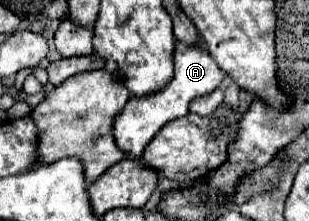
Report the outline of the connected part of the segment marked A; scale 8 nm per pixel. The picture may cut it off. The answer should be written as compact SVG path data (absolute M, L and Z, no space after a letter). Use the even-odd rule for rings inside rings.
M182 41L176 43L174 49L174 77L168 87L144 97L132 97L124 111L114 119L114 137L116 145L130 153L130 157L140 157L144 147L152 141L152 137L172 119L184 117L188 113L188 103L196 97L208 95L220 87L226 73L216 65L216 61L206 53L202 45L186 45Z

